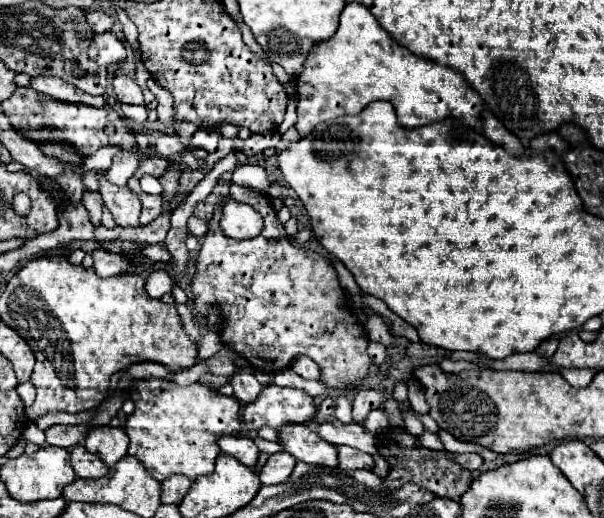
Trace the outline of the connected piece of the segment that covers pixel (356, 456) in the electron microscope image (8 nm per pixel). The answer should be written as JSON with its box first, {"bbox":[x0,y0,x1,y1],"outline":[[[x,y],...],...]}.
{"bbox":[337,447,375,471],"outline":[[[337,447],[339,449],[339,467],[345,471],[355,471],[355,469],[369,469],[373,471],[375,463],[371,455],[365,455],[357,449],[349,449],[349,447]]]}

